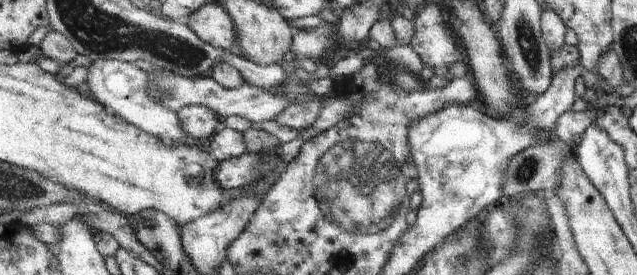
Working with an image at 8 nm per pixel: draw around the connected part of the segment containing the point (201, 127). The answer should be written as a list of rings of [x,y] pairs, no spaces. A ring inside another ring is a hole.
[[[194,104],[194,106],[184,106],[178,112],[182,128],[193,138],[211,138],[216,132],[218,116],[206,108],[206,106]]]

